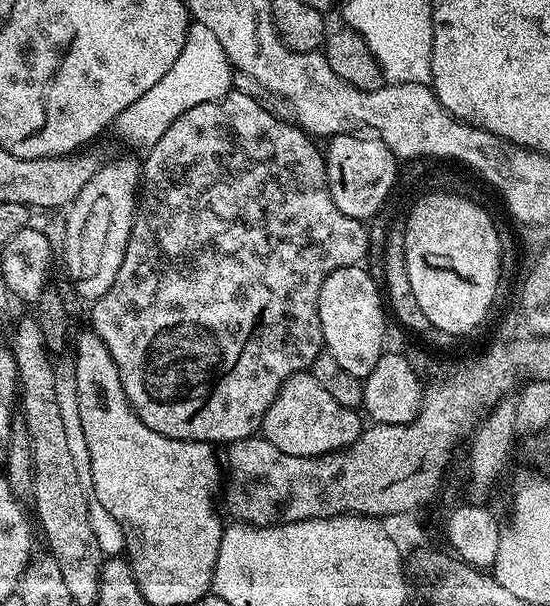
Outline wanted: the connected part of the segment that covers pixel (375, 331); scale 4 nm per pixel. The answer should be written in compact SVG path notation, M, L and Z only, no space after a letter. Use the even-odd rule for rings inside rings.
M361 265L339 267L339 271L331 271L327 279L323 279L323 287L319 287L319 323L321 324L321 340L324 348L335 355L339 367L348 374L364 379L371 375L375 363L387 352L385 345L385 317L387 309L383 304L383 289L371 274Z

